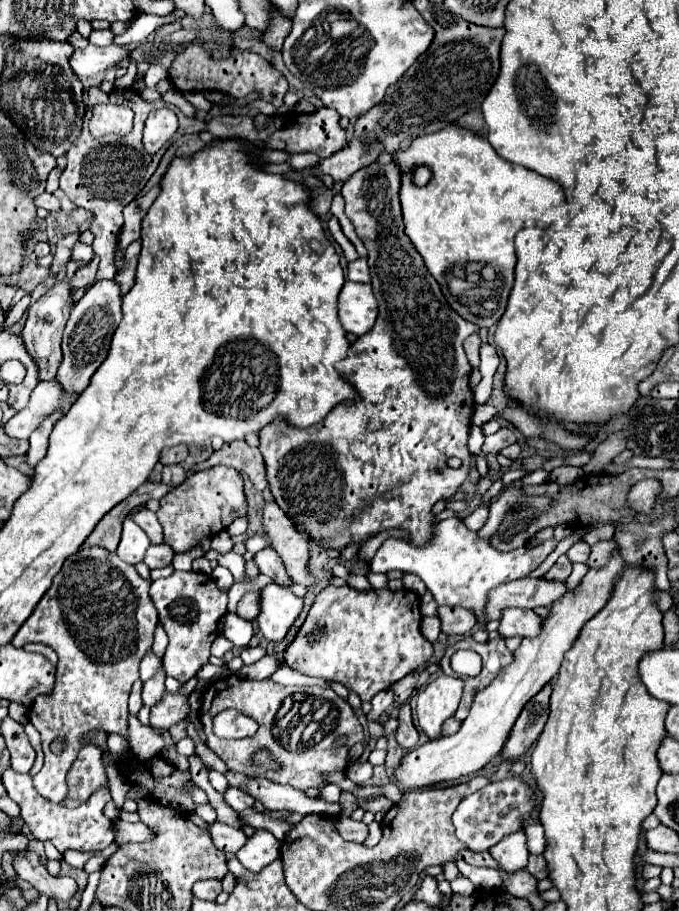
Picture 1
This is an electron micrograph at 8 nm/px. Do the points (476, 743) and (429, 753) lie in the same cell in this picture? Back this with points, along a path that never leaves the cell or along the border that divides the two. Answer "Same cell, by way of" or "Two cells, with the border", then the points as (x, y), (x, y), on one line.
Same cell, by way of (453, 742)

